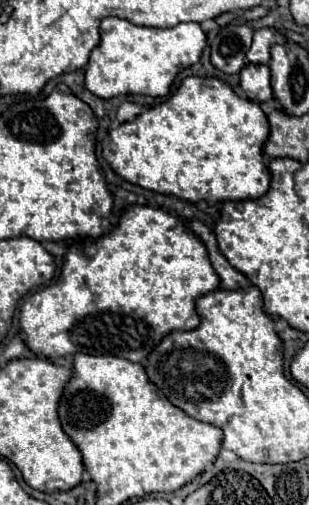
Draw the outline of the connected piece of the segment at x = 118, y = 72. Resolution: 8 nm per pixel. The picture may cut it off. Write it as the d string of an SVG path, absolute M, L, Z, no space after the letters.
M109 16L101 22L101 44L91 52L85 86L99 98L113 98L119 94L167 96L173 78L201 58L205 42L205 32L197 22L161 30L135 26L125 18Z

